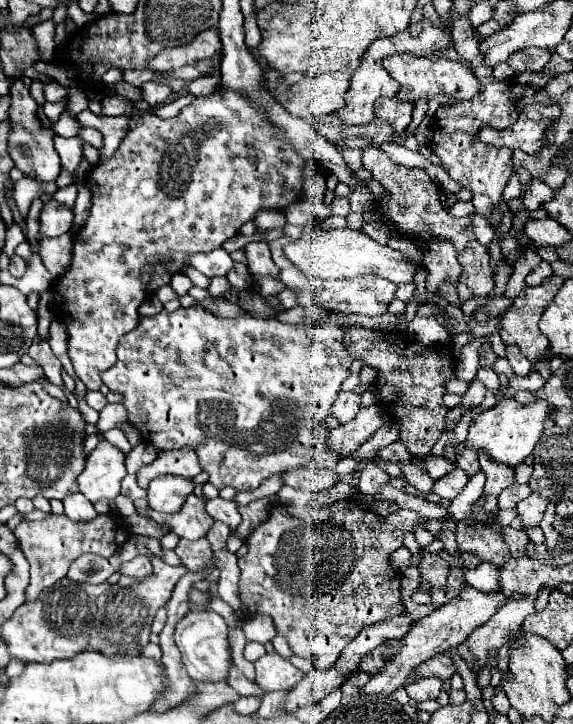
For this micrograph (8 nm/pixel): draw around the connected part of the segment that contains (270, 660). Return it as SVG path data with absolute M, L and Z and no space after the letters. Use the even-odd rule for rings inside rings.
M278 653L262 655L258 661L254 661L254 667L256 683L268 691L292 689L294 685L298 685L298 681L304 679L304 673Z

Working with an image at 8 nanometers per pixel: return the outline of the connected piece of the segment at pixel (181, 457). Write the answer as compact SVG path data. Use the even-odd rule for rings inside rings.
M182 447L182 449L170 449L170 451L160 451L158 459L150 465L144 465L138 473L138 485L144 489L148 487L150 479L160 475L160 473L172 473L172 475L182 475L182 477L196 477L200 473L200 461L198 455L192 447Z

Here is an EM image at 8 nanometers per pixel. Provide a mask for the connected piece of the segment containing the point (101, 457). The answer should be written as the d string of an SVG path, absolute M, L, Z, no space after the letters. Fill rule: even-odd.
M102 441L86 459L86 467L80 473L78 487L84 497L88 497L92 503L98 499L114 499L120 493L120 481L126 475L124 467L126 455L110 445L108 441Z

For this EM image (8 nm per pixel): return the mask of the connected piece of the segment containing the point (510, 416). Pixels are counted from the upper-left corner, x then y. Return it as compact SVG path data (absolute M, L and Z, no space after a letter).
M502 399L492 409L482 411L474 419L474 423L468 429L466 447L474 447L478 451L486 449L492 461L500 461L514 467L522 463L528 455L532 455L532 449L544 431L544 421L552 415L552 411L554 409L546 401L534 401L528 405L522 405L516 399Z

